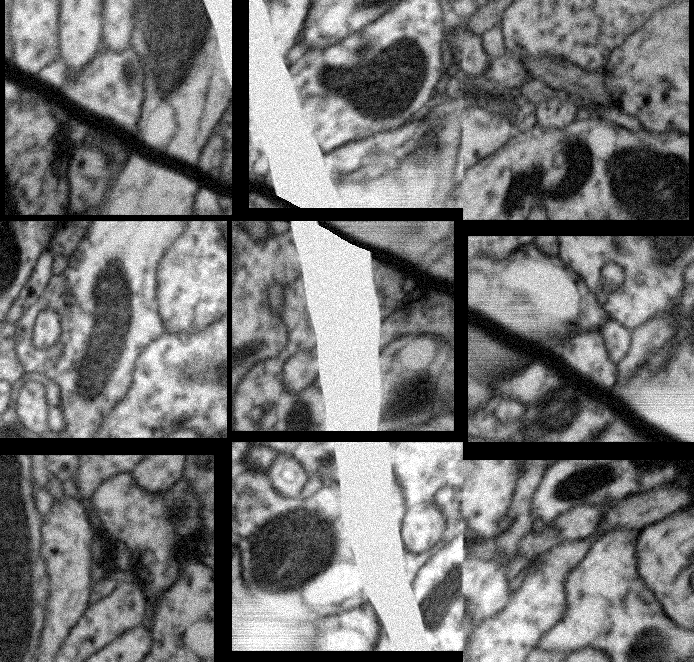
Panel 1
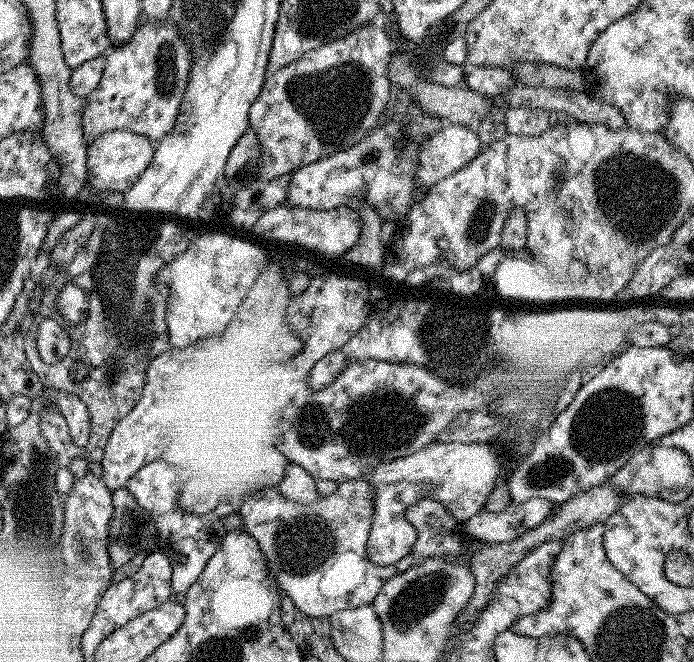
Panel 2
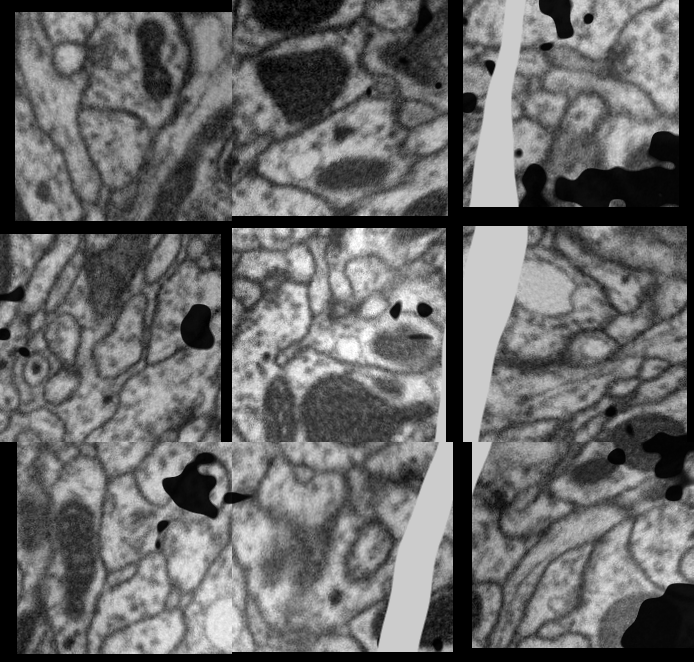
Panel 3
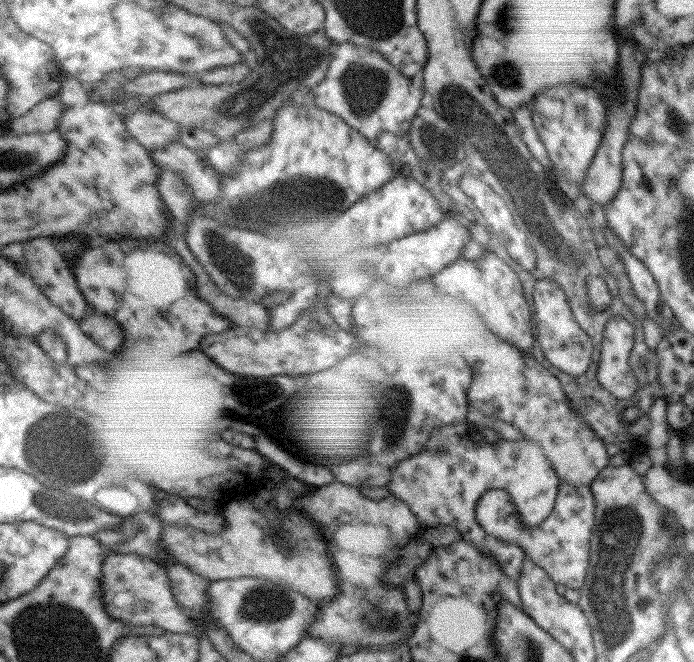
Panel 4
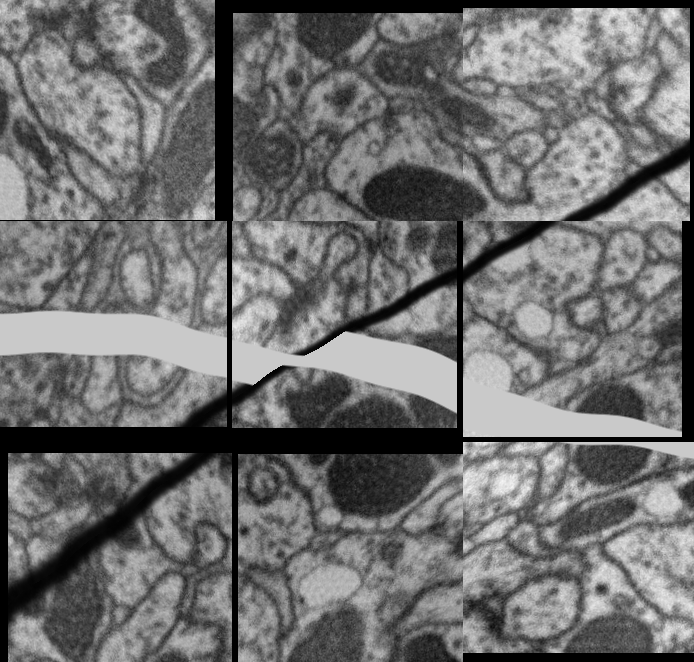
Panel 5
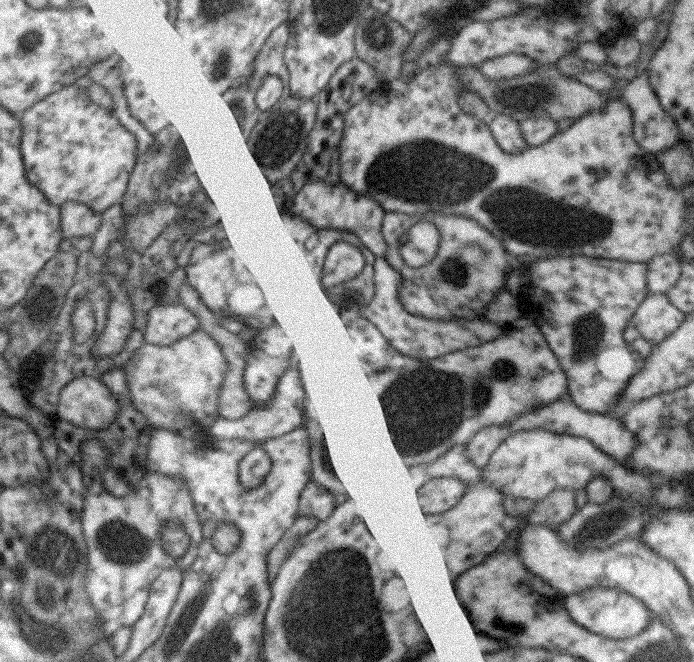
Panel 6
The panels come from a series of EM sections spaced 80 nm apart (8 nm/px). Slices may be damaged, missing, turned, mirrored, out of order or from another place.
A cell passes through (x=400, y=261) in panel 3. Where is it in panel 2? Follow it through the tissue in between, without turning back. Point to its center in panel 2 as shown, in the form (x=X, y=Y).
(x=611, y=206)

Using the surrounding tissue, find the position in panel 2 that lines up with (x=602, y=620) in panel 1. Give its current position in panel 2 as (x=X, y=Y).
(x=581, y=607)

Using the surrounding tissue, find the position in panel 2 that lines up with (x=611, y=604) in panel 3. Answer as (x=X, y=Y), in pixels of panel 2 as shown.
(x=603, y=608)

